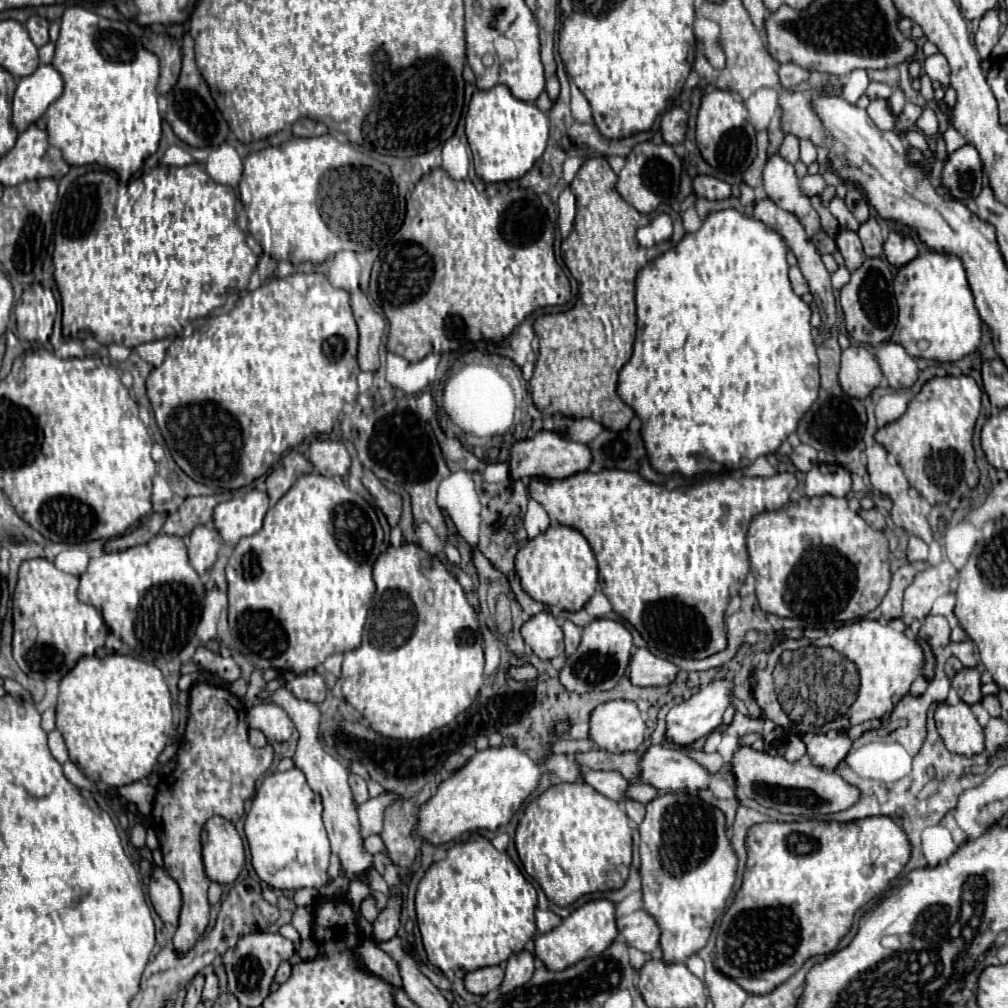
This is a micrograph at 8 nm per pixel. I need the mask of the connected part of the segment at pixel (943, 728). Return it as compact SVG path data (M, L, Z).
M961 701L959 705L937 705L935 721L937 731L949 751L957 751L959 755L971 757L985 749L983 729L967 703Z

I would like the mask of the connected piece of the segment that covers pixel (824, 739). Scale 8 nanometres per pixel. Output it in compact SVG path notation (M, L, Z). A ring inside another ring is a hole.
M843 733L815 735L807 743L807 755L811 763L827 771L835 769L835 765L849 753L849 749L851 749L851 741Z

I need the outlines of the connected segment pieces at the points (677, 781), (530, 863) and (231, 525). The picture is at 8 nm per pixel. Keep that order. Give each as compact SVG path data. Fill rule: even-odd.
M651 745L645 751L645 759L641 759L641 771L645 775L645 779L641 779L641 781L653 785L661 793L665 793L665 791L685 791L685 789L701 791L701 789L709 787L709 781L713 777L705 767L701 767L697 761L693 761L685 753L675 751L675 749L665 749L661 745Z
M559 783L533 799L519 821L515 845L525 871L543 887L547 899L567 907L595 891L621 889L631 867L629 817L617 801L597 793L587 783Z
M253 489L243 497L219 503L213 509L213 523L223 541L235 547L239 539L255 535L261 529L267 509L269 497L263 491Z

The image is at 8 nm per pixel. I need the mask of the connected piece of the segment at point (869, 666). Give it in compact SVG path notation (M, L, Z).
M861 619L853 625L839 627L835 633L817 639L817 647L831 647L843 653L859 669L861 687L857 693L857 701L847 711L847 719L851 721L851 725L859 725L871 719L881 719L883 715L891 713L893 707L901 701L901 697L909 693L911 683L923 673L925 665L923 649L915 639L891 629L881 621L871 621L871 619Z

